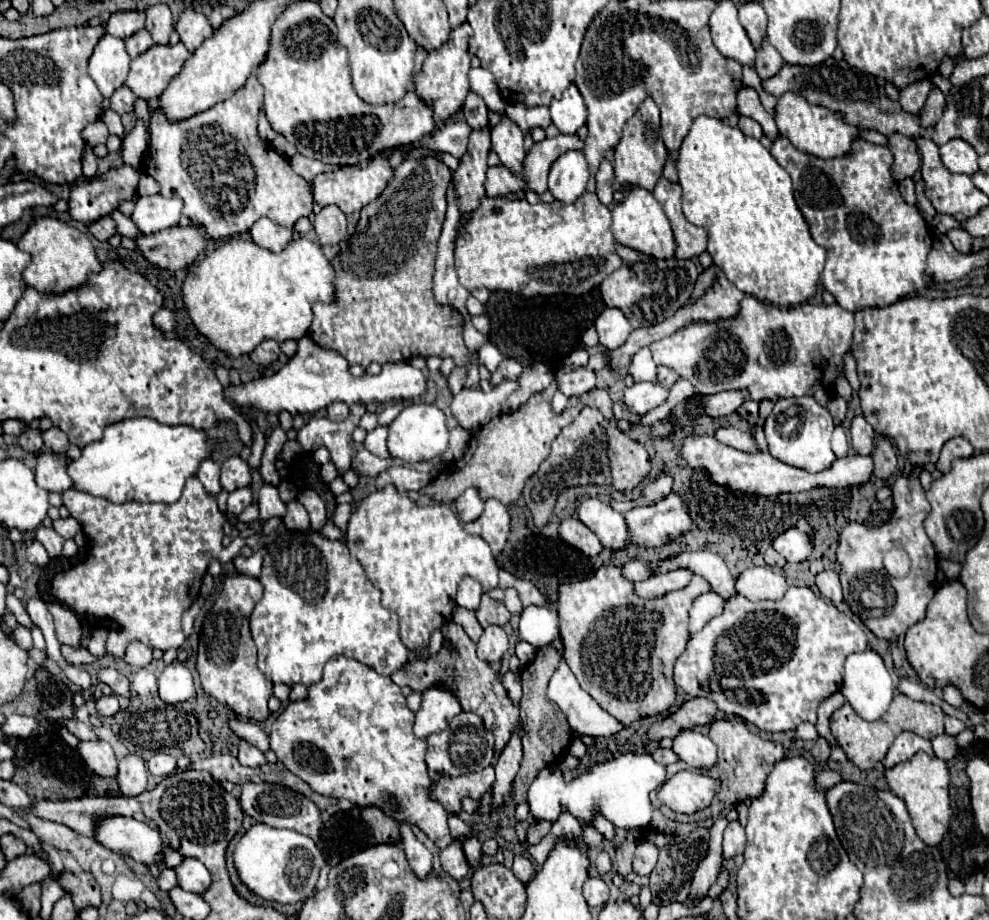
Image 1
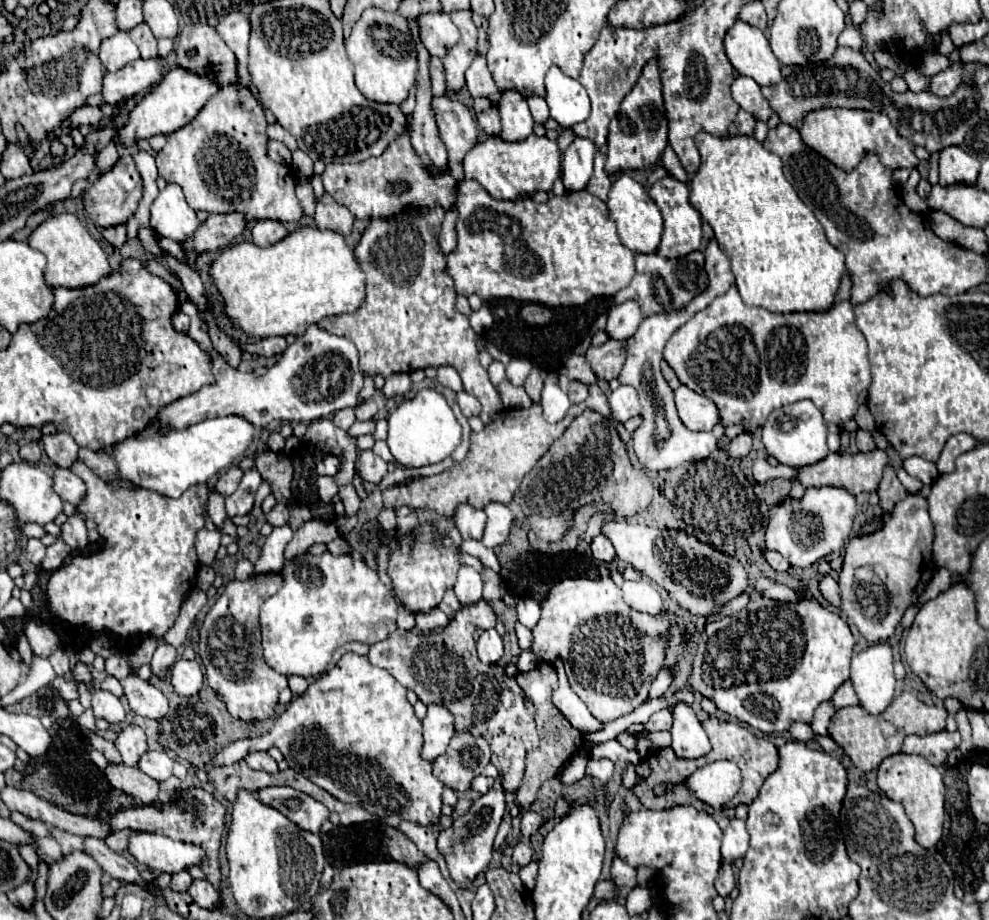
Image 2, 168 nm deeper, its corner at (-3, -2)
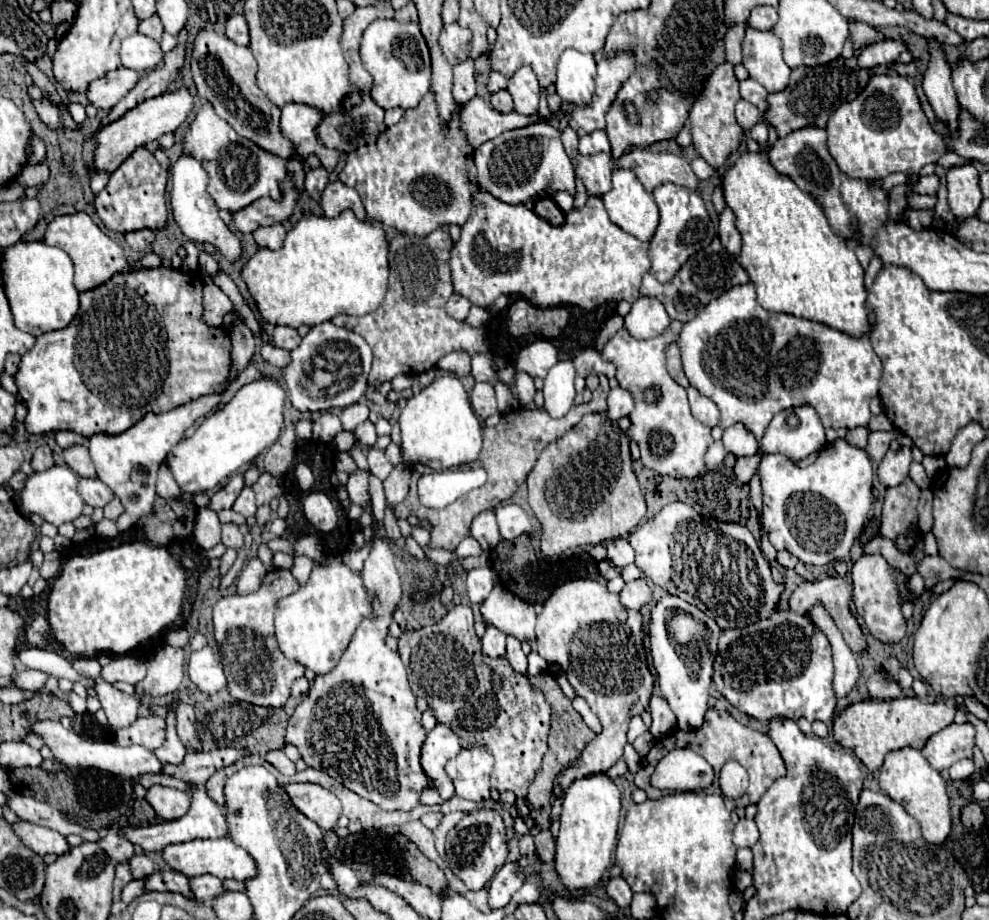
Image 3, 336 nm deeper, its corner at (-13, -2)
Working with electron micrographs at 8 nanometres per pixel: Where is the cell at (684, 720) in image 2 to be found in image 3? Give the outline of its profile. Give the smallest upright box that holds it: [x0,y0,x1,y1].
[650,596,720,732]

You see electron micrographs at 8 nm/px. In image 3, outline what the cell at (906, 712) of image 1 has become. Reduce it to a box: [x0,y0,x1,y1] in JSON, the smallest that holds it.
[834,698,956,770]

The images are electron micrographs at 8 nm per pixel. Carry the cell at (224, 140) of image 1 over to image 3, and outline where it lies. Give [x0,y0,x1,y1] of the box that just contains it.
[182,100,288,212]

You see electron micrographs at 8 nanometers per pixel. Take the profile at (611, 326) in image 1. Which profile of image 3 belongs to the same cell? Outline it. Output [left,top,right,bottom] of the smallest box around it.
[624,296,670,340]

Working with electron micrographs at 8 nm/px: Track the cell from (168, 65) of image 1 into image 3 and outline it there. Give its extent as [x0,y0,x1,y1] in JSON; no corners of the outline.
[86,66,140,110]

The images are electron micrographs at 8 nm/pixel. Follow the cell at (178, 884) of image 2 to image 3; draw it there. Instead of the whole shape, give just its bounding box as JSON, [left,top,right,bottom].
[190,874,224,902]

